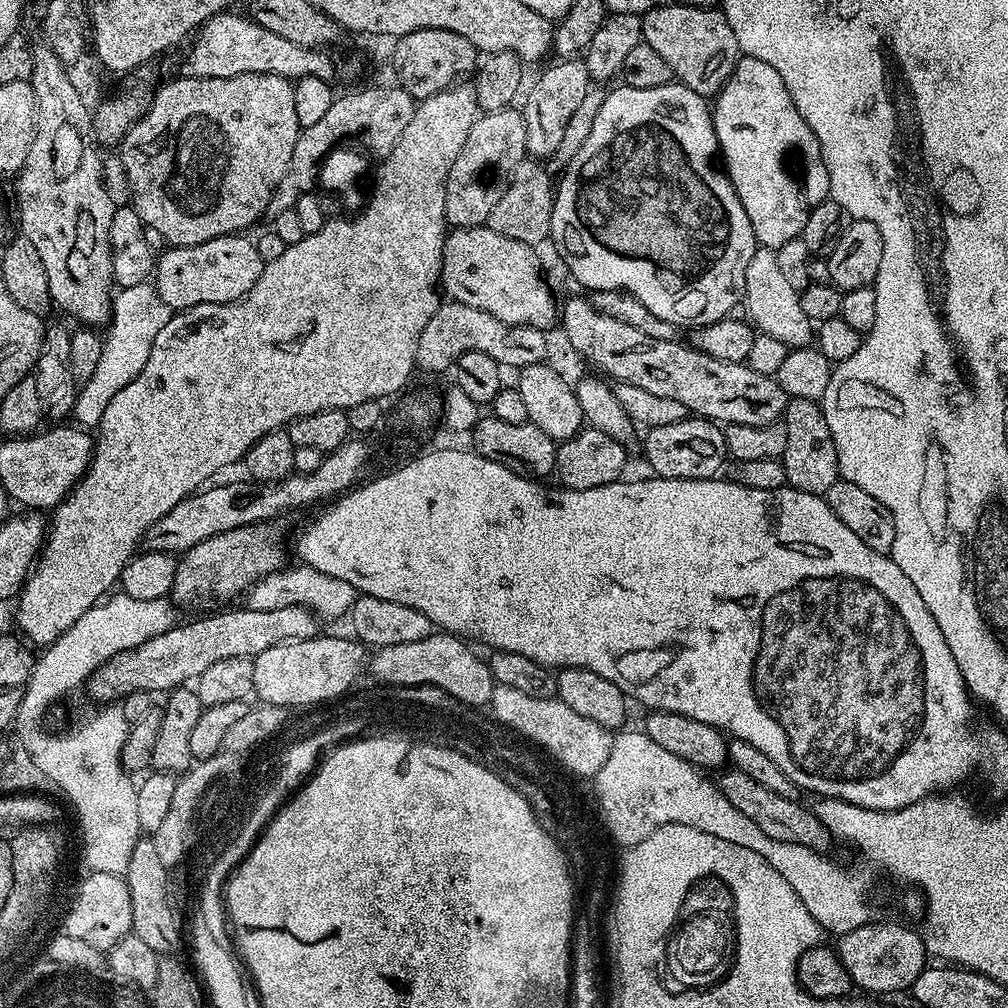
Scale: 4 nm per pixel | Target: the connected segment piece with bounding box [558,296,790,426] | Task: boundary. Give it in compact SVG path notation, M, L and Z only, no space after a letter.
M576 296L565 304L563 301L558 320L561 325L564 323L564 336L568 339L569 346L574 351L589 356L605 372L605 377L613 376L613 381L639 386L641 390L646 390L649 394L659 394L662 398L674 398L674 402L682 402L682 406L686 406L689 413L705 420L719 422L721 425L766 426L777 423L788 405L790 397L784 393L782 386L778 386L775 376L758 374L758 370L749 368L747 363L718 362L718 358L710 358L687 343L676 344L675 339L650 338L650 334L642 334L642 330L634 330L634 326L618 322L618 318L598 314L591 299L584 297L583 300L582 297Z

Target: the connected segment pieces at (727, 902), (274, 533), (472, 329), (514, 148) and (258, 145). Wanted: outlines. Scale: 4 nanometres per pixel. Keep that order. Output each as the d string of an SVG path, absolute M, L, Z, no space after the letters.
M700 875L700 880L692 880L689 884L684 892L684 900L680 899L680 908L676 908L675 914L662 938L662 957L657 971L672 970L676 980L680 984L684 982L686 988L692 990L692 994L706 994L727 984L727 980L736 972L736 964L740 961L740 916L736 916L735 890L728 888L728 884L724 884L721 876Z
M272 522L251 524L214 534L214 538L206 538L206 542L198 542L198 546L179 557L171 599L177 605L180 603L188 608L204 610L207 604L220 606L223 600L243 597L253 584L285 567L284 544L276 526Z
M457 300L442 302L434 310L430 322L418 334L418 350L416 351L416 367L424 372L444 372L451 369L462 358L462 354L470 354L470 350L478 350L478 354L486 354L494 358L505 369L519 370L539 364L548 352L548 340L545 329L534 326L514 326L502 322L502 318L494 318L486 310L478 310L478 306L466 306Z
M515 107L503 108L497 112L486 112L477 115L474 126L470 126L470 138L466 138L466 146L462 146L462 154L450 166L450 174L444 183L446 190L446 214L445 221L452 228L478 228L488 223L490 210L502 198L506 181L511 177L512 171L520 165L526 156L526 122L523 111Z
M238 74L230 78L210 78L209 76L181 75L180 80L172 80L164 84L160 89L155 89L152 104L148 107L147 114L140 119L124 136L118 145L120 151L120 164L128 175L128 188L132 191L131 207L136 209L138 218L142 218L144 226L154 226L158 234L162 234L165 245L173 248L185 248L186 246L198 246L202 242L210 242L219 236L230 236L243 233L261 215L267 213L268 203L278 186L282 182L282 174L292 161L294 154L294 142L298 142L302 131L298 122L298 113L294 110L293 81L285 76L274 74Z

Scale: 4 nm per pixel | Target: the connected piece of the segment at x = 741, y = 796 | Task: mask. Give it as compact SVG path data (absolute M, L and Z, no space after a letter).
M734 767L721 771L719 776L718 791L723 794L724 800L730 802L730 806L734 806L738 814L746 814L746 818L750 818L750 822L754 822L754 826L758 826L762 834L778 842L795 843L817 850L827 849L824 847L830 843L828 827L816 817L815 811L809 805L807 808L800 800L782 798L767 786L758 786L754 778L749 778L748 775L742 774L742 770Z

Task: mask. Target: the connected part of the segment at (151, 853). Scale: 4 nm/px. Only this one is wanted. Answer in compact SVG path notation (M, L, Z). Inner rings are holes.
M152 838L137 839L134 850L130 853L130 866L123 877L130 890L131 935L142 938L142 942L146 942L146 946L150 946L150 950L158 954L175 953L175 948L180 944L180 924L176 921L172 896L168 893L169 870L162 864Z

